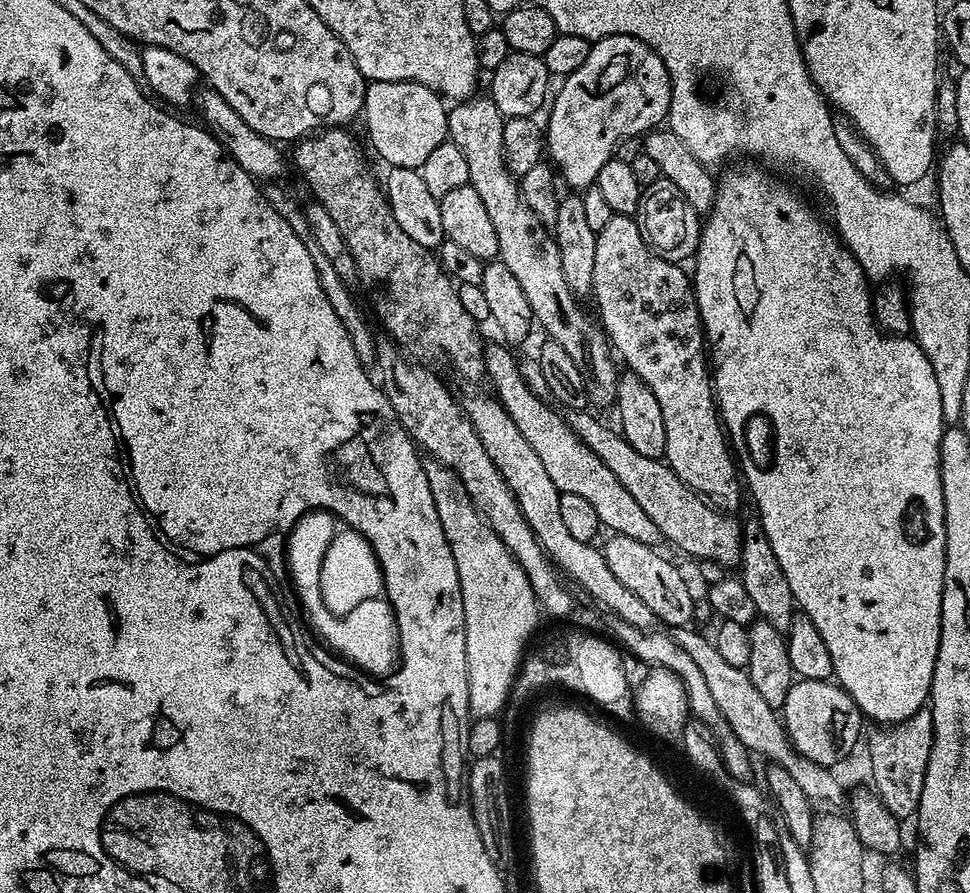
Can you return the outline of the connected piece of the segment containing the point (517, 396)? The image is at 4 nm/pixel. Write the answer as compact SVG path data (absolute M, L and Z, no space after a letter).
M490 343L485 347L484 376L492 383L491 391L506 410L506 414L514 418L514 426L518 426L522 438L526 438L534 454L538 454L538 459L549 478L553 480L554 486L558 486L560 493L579 494L586 498L586 502L594 506L601 525L609 533L634 538L634 542L659 545L662 537L658 526L654 526L654 521L643 512L642 506L638 506L638 502L628 493L626 486L622 486L622 482L614 478L614 474L606 467L606 462L602 462L602 458L598 458L598 454L594 454L594 450L590 450L590 446L586 446L586 442L579 440L574 430L570 430L563 415L559 411L556 413L557 409L545 397L534 394L534 390L526 386L517 357L512 357L507 352L509 349L504 348Z

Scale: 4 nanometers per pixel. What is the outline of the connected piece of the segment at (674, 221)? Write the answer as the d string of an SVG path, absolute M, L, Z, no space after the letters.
M661 178L643 185L634 219L646 246L658 258L684 262L687 256L688 259L695 257L702 220L694 206L682 198L682 190L678 190L674 182Z

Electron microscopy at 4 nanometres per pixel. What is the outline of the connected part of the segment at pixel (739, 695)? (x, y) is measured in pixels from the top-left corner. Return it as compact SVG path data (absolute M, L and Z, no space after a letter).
M692 626L671 629L671 636L686 654L702 670L710 695L714 697L715 704L722 714L722 718L730 726L732 733L742 742L742 746L748 748L753 757L765 756L768 764L782 766L798 782L802 794L810 798L813 809L821 813L831 813L833 810L840 810L846 804L846 788L840 785L840 780L835 776L832 768L823 768L820 764L810 762L802 753L797 752L792 740L784 728L783 719L778 715L777 709L766 704L765 699L758 694L757 687L753 685L745 669L738 666L730 666L718 654L715 643L703 636L703 631Z

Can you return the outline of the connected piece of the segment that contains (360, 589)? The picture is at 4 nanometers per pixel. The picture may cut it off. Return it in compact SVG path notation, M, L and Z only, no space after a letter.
M338 517L332 519L332 536L328 536L328 544L324 544L324 552L320 552L320 568L316 568L316 592L320 592L320 604L328 608L328 616L336 616L336 620L348 620L360 604L380 604L384 599L384 573L376 561L370 542L354 526Z

